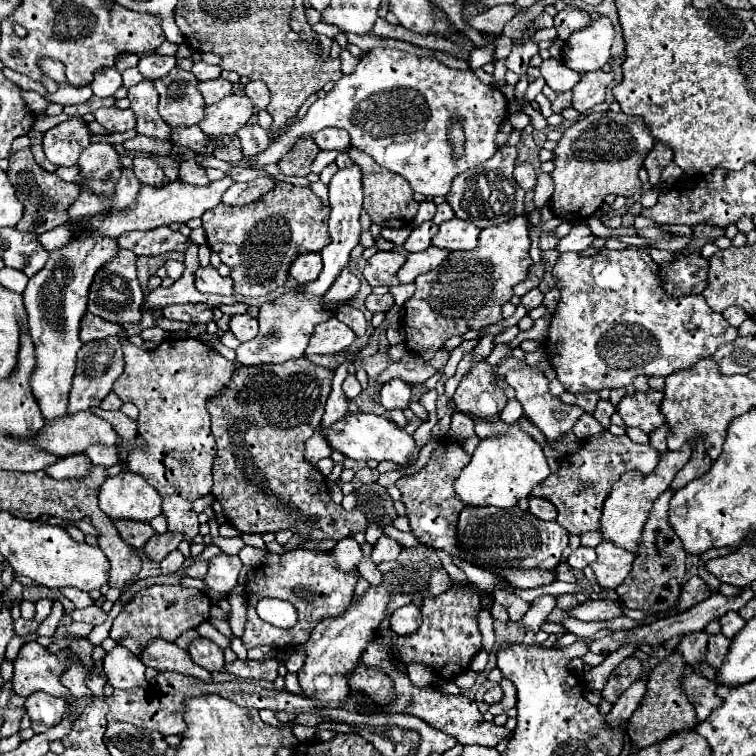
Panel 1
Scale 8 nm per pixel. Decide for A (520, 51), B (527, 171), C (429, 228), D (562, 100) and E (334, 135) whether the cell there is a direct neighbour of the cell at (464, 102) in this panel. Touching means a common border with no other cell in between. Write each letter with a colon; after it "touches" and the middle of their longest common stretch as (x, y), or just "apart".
A: apart
B: apart
C: apart
D: apart
E: touches (336, 128)

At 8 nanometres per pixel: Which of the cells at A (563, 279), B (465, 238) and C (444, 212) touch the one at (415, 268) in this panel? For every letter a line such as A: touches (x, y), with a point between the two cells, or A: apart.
A: apart
B: touches (440, 247)
C: apart

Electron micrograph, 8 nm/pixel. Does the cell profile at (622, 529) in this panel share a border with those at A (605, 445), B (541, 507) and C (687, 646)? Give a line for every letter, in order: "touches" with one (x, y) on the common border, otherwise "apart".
A: touches (618, 479)
B: apart
C: apart

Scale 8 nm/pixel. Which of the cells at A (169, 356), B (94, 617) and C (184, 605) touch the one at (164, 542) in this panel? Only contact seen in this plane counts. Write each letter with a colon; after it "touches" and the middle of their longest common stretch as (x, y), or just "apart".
A: touches (177, 531)
B: apart
C: apart

